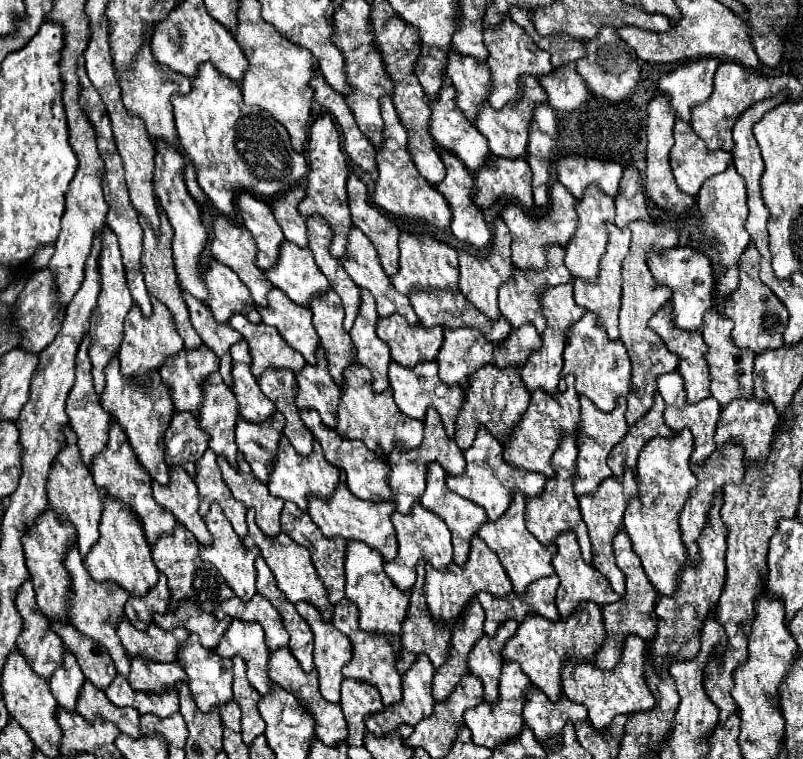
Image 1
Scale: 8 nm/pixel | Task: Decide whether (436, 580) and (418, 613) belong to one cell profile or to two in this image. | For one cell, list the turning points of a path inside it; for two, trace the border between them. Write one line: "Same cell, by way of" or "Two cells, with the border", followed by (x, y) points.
Two cells, with the border (426, 564), (424, 592), (429, 611), (433, 616), (433, 621), (438, 626), (452, 630)

